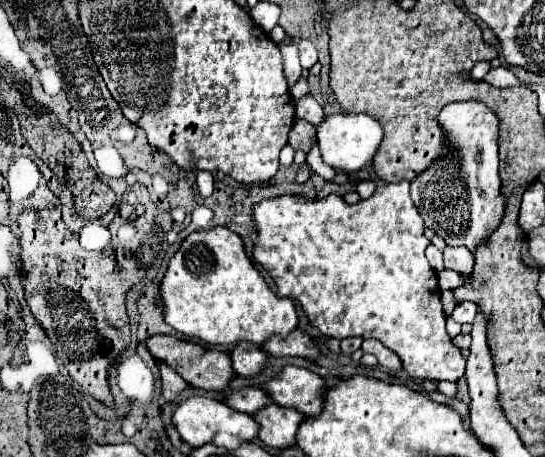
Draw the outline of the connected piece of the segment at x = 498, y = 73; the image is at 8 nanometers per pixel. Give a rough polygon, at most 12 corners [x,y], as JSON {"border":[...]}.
{"border":[[504,66],[490,69],[483,80],[498,88],[520,86]]}

